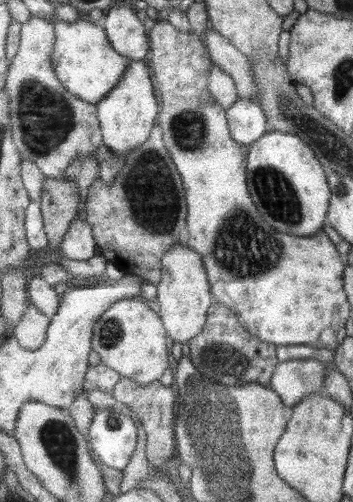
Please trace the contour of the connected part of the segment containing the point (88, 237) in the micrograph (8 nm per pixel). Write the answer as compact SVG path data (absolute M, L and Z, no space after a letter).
M79 216L72 223L62 247L61 253L72 260L92 260L100 253L94 226L87 219L81 220Z

